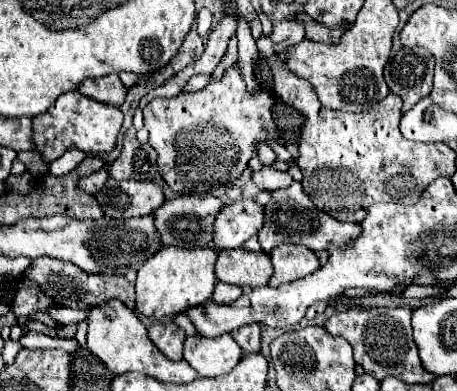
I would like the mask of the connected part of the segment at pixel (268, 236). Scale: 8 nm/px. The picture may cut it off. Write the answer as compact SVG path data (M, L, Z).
M292 182L288 188L272 192L272 202L264 206L264 224L258 230L258 240L264 252L270 252L278 244L304 244L306 248L318 252L328 250L332 246L342 248L344 244L348 244L348 240L358 238L360 232L362 232L360 224L338 222L328 212L316 208L314 202L302 192L302 184Z

